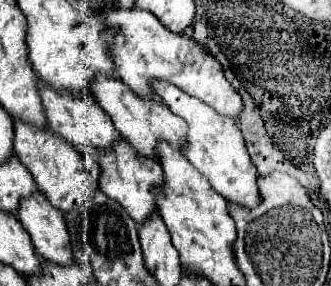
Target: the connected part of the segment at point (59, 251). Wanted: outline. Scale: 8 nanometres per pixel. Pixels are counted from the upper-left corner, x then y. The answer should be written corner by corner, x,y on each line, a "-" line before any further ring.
42,193
20,203
18,219
30,233
40,257
62,267
76,263
64,217

